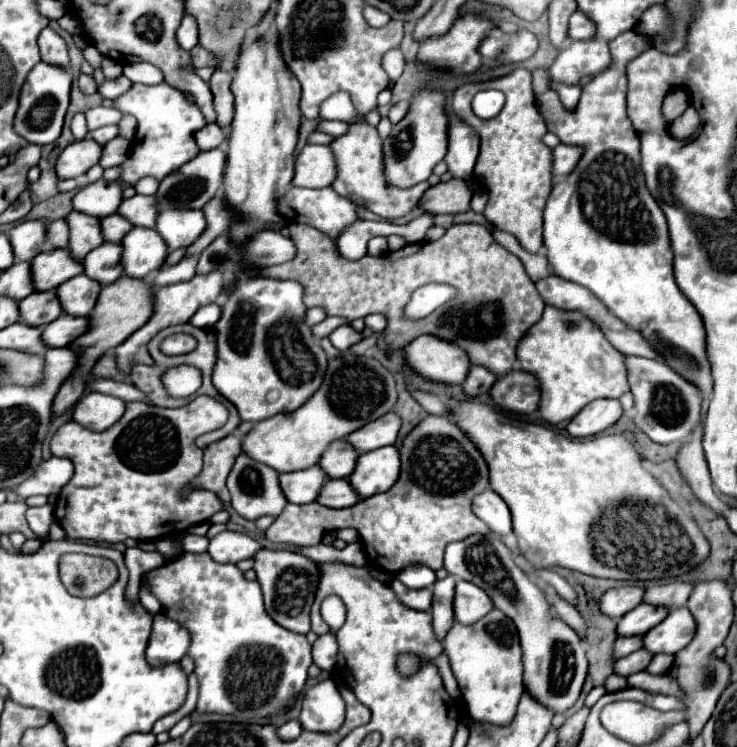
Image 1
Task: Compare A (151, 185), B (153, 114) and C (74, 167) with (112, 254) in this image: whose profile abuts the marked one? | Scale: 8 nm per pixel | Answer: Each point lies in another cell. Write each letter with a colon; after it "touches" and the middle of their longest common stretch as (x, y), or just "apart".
A: apart
B: apart
C: apart

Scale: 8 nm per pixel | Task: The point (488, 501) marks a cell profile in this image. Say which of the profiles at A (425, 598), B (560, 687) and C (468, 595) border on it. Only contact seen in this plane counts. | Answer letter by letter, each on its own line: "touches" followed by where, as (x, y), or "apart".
A: apart
B: touches (498, 534)
C: apart

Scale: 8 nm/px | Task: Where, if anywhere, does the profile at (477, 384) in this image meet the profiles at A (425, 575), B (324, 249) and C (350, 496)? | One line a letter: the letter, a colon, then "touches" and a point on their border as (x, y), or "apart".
A: apart
B: touches (486, 368)
C: apart

